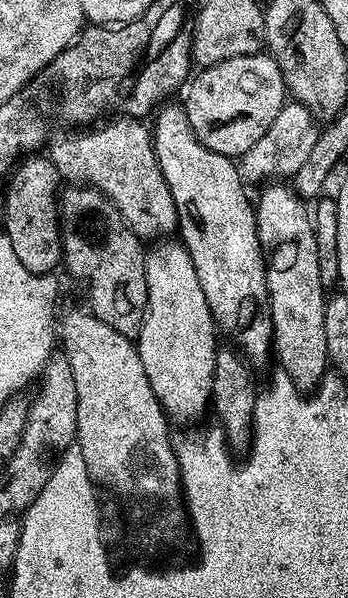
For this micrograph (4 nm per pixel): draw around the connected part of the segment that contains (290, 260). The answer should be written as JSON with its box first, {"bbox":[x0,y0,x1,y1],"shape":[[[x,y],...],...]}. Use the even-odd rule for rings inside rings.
{"bbox":[254,184,329,392],"shape":[[[267,184],[254,203],[255,223],[259,246],[263,249],[263,263],[267,265],[267,291],[271,309],[271,341],[273,358],[278,369],[284,370],[299,390],[310,392],[328,373],[329,359],[325,348],[325,304],[328,295],[321,288],[321,272],[317,269],[317,240],[312,215],[305,207],[304,199],[287,184]]]}

